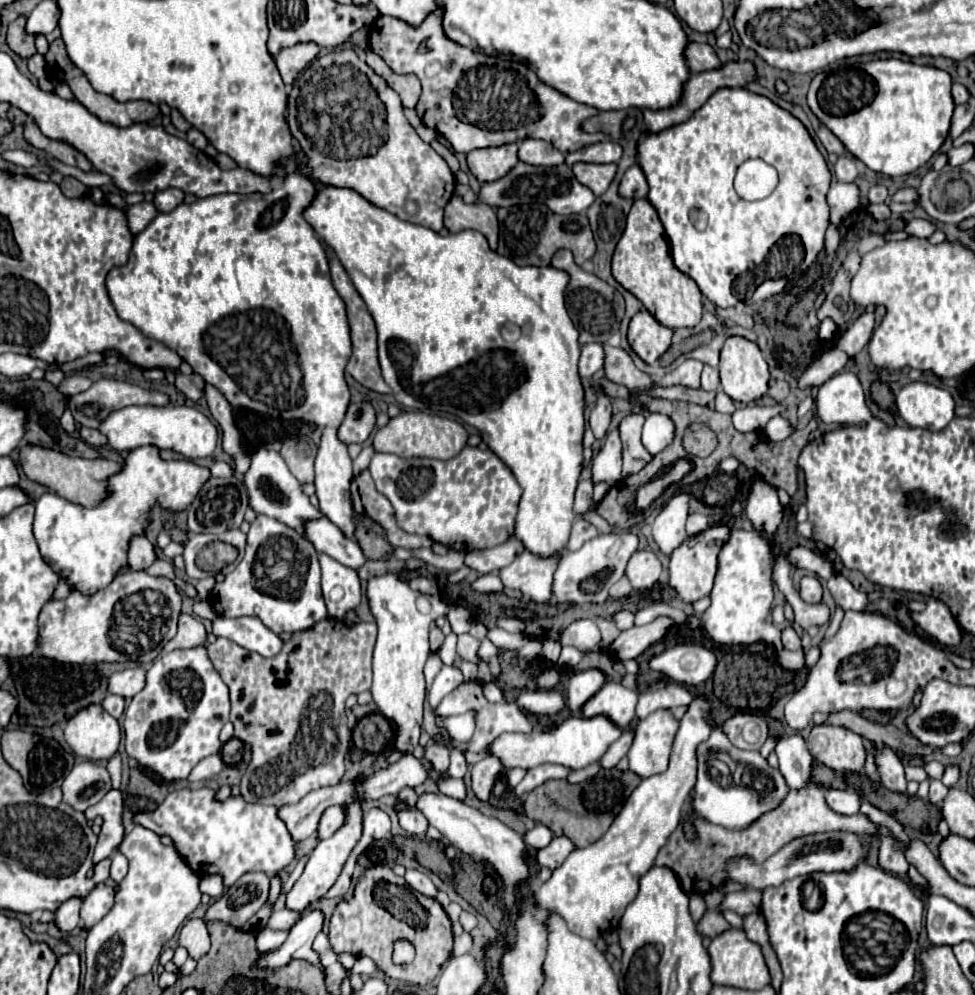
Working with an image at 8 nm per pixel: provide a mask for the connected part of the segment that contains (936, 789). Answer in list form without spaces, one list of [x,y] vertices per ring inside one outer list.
[[[930,779],[930,803],[932,805],[940,805],[944,801],[944,797],[948,795],[948,787],[942,785],[942,781],[938,779]]]

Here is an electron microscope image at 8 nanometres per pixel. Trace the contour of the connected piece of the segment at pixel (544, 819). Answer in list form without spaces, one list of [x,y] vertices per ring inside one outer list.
[[[600,769],[596,777],[578,785],[572,785],[566,779],[546,781],[524,799],[524,811],[528,819],[544,823],[546,827],[552,829],[554,835],[566,835],[576,847],[586,847],[598,841],[606,833],[606,829],[618,817],[626,797],[632,793],[634,787],[636,787],[636,777],[634,779],[626,777],[626,773],[618,769],[608,769],[608,771]]]

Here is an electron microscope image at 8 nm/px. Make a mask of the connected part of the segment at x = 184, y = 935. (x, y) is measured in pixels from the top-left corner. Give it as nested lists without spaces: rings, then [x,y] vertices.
[[[188,919],[180,931],[180,945],[188,949],[190,957],[200,959],[210,949],[210,937],[204,919]]]

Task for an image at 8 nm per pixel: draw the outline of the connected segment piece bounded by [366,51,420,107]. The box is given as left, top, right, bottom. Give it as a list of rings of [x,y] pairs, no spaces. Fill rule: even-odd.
[[[372,51],[366,53],[366,63],[376,71],[378,75],[384,77],[390,87],[402,97],[402,105],[404,107],[416,107],[418,97],[420,97],[420,81],[416,75],[398,75],[394,73],[390,67],[384,63],[384,60],[378,55],[374,55]]]

